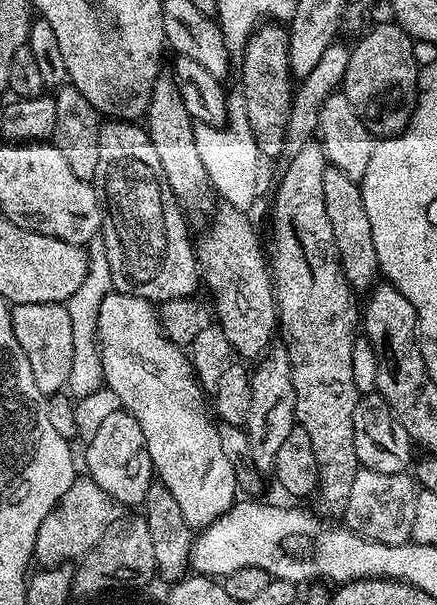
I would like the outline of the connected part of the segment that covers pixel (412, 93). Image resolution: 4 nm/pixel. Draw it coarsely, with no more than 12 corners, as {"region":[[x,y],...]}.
{"region":[[397,22],[354,41],[342,95],[372,137],[415,109],[416,41]]}

